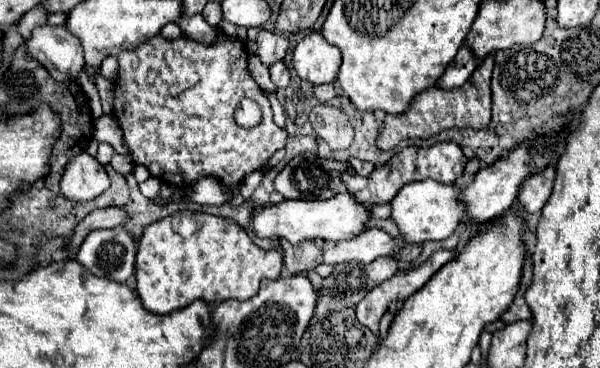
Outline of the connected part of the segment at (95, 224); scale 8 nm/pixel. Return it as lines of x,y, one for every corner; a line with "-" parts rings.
107,208
107,210
95,210
91,212
77,228
75,228
75,238
69,242
69,248
75,250
81,246
81,240
97,230
97,228
113,228
113,226
119,226
119,224
125,224
129,220
127,212
123,208

